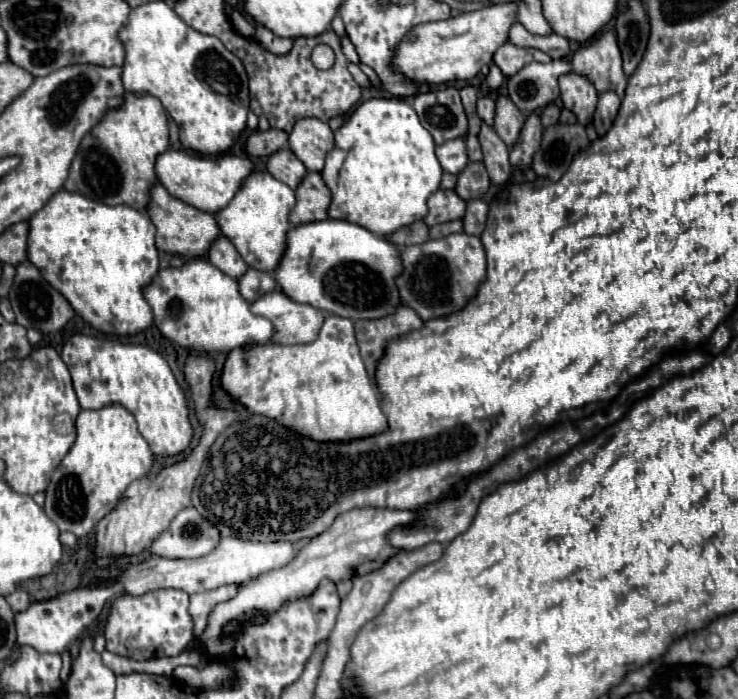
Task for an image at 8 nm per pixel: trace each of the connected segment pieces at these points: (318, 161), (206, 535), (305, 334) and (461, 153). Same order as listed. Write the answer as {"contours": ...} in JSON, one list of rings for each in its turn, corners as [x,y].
{"contours":[[[[299,119],[289,133],[289,149],[301,159],[307,171],[321,171],[327,151],[333,149],[333,131],[319,119]]],[[[187,507],[149,545],[149,553],[165,559],[195,559],[207,555],[217,541],[217,527],[211,527],[193,507]]],[[[271,291],[249,303],[255,315],[267,317],[273,323],[273,343],[293,345],[311,343],[323,325],[323,313],[311,305],[295,303],[281,291]]],[[[453,139],[443,143],[441,147],[435,149],[437,159],[443,167],[443,171],[457,175],[459,171],[463,171],[463,167],[467,165],[467,149],[465,149],[465,141],[463,139]]]]}

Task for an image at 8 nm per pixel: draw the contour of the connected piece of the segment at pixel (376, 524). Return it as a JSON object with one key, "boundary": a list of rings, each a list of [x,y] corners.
{"boundary":[[[371,507],[355,509],[355,511],[347,511],[347,515],[339,515],[339,519],[335,519],[335,523],[323,535],[317,535],[311,543],[307,543],[299,551],[295,563],[289,563],[279,571],[269,571],[267,575],[259,575],[259,579],[251,579],[249,583],[243,583],[239,587],[237,597],[215,607],[215,611],[209,615],[209,625],[205,633],[201,635],[199,641],[195,641],[195,645],[201,651],[207,651],[209,655],[227,655],[227,651],[231,651],[233,647],[233,639],[219,637],[223,623],[231,619],[243,621],[247,617],[253,617],[251,615],[253,609],[275,611],[285,601],[307,597],[311,595],[311,591],[315,591],[315,587],[323,577],[329,577],[333,583],[339,583],[343,579],[353,579],[357,575],[365,575],[367,571],[381,567],[391,555],[397,553],[397,549],[393,549],[387,543],[385,535],[397,525],[411,523],[415,515],[417,515],[415,511],[375,511]]]}

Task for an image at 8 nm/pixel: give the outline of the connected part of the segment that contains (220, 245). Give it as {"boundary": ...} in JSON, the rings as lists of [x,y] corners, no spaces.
{"boundary":[[[219,235],[211,243],[211,247],[207,251],[207,259],[217,269],[221,269],[225,275],[229,275],[233,279],[239,279],[239,275],[243,275],[243,271],[247,271],[247,263],[243,261],[243,257],[237,253],[233,243],[225,235]]]}

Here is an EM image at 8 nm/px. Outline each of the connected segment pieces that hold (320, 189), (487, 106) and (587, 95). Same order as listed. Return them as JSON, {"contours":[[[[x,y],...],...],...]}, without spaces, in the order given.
{"contours":[[[[307,173],[297,187],[295,197],[297,197],[297,203],[289,213],[289,221],[293,227],[327,219],[331,193],[319,173]]],[[[489,97],[477,99],[477,115],[487,123],[493,125],[493,115],[495,115],[495,101]]],[[[569,71],[559,77],[559,89],[563,107],[571,109],[577,115],[577,121],[587,125],[593,117],[595,103],[597,103],[597,89],[585,75],[577,75]]]]}

